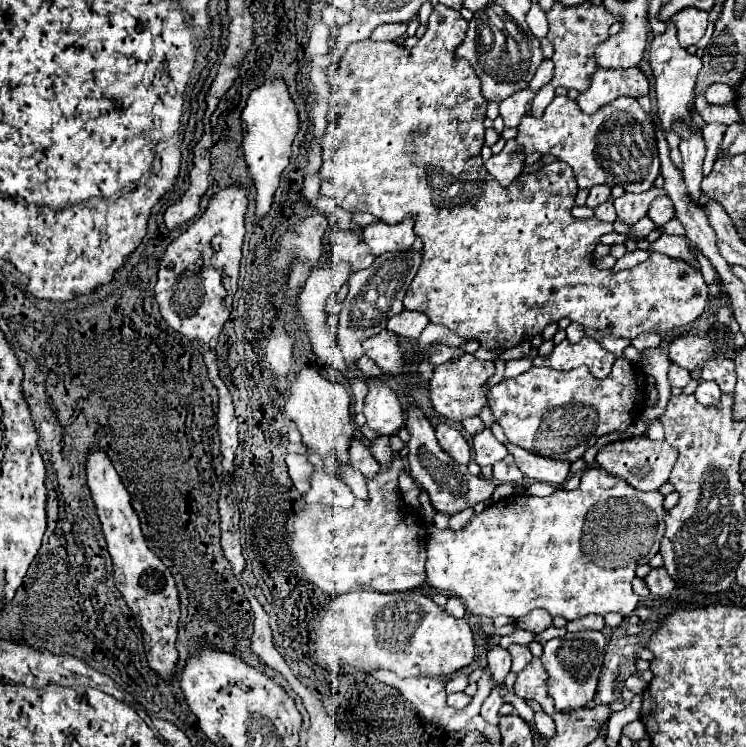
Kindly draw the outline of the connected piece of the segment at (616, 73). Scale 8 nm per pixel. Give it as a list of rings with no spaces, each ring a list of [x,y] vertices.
[[[598,68],[590,76],[588,90],[580,92],[576,102],[582,112],[594,114],[604,104],[620,98],[620,96],[646,96],[648,94],[648,80],[638,68],[628,70],[602,70]]]

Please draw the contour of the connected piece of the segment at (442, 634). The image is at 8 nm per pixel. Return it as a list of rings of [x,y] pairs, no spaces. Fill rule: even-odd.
[[[356,590],[336,596],[330,602],[330,610],[326,612],[320,624],[320,640],[324,642],[324,648],[332,650],[340,660],[348,660],[350,652],[360,652],[360,668],[364,668],[364,672],[370,672],[374,668],[388,668],[396,672],[400,678],[412,678],[412,676],[448,678],[450,674],[470,666],[476,652],[470,626],[464,620],[450,616],[444,610],[444,606],[438,606],[432,598],[420,592],[382,594],[382,592]]]

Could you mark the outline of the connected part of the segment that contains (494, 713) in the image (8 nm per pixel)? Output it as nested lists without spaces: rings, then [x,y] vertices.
[[[498,684],[498,686],[492,690],[492,694],[484,700],[482,710],[480,710],[480,716],[482,716],[488,724],[498,726],[498,720],[500,720],[498,710],[502,708],[502,704],[504,704],[504,700],[502,700],[502,696],[500,696],[500,684]]]

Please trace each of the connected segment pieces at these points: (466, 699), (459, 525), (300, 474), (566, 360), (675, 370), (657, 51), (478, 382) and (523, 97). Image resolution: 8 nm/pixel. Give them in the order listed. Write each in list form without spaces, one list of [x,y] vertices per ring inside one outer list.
[[[458,692],[458,694],[448,694],[448,706],[456,708],[456,710],[462,710],[470,704],[470,696],[466,696],[464,692]]]
[[[466,508],[464,512],[460,512],[460,514],[456,514],[456,516],[452,516],[452,518],[450,518],[448,528],[450,528],[450,530],[454,530],[454,532],[458,532],[458,530],[466,528],[466,524],[472,520],[472,516],[474,516],[474,510],[472,510],[472,508]]]
[[[288,454],[286,464],[288,464],[288,472],[290,472],[290,478],[292,478],[296,490],[300,494],[306,494],[310,488],[310,476],[314,470],[314,466],[308,462],[308,456],[306,454]]]
[[[586,336],[578,344],[562,340],[548,356],[536,356],[532,366],[548,366],[554,370],[574,370],[578,366],[588,366],[596,378],[606,378],[614,360],[616,356],[612,352],[606,352],[594,338]]]
[[[670,364],[670,370],[668,370],[668,380],[672,386],[678,386],[678,388],[684,388],[688,382],[690,382],[690,372],[676,366],[676,364]]]
[[[666,22],[668,30],[662,36],[656,36],[650,44],[650,66],[656,78],[656,94],[658,94],[658,116],[662,122],[664,130],[670,130],[670,126],[676,120],[684,120],[684,124],[692,126],[690,120],[690,112],[688,112],[688,102],[694,100],[694,84],[696,84],[696,76],[698,70],[702,68],[702,60],[698,56],[688,54],[676,38],[676,28],[672,22]]]
[[[464,354],[458,362],[442,364],[434,370],[430,380],[430,402],[434,410],[450,420],[464,420],[470,416],[478,416],[488,402],[488,380],[494,376],[494,362],[482,362],[474,356]]]
[[[526,88],[526,90],[516,92],[508,100],[502,100],[500,102],[500,116],[504,118],[504,124],[510,128],[516,128],[520,124],[520,118],[530,112],[534,96],[536,94],[530,88]]]

